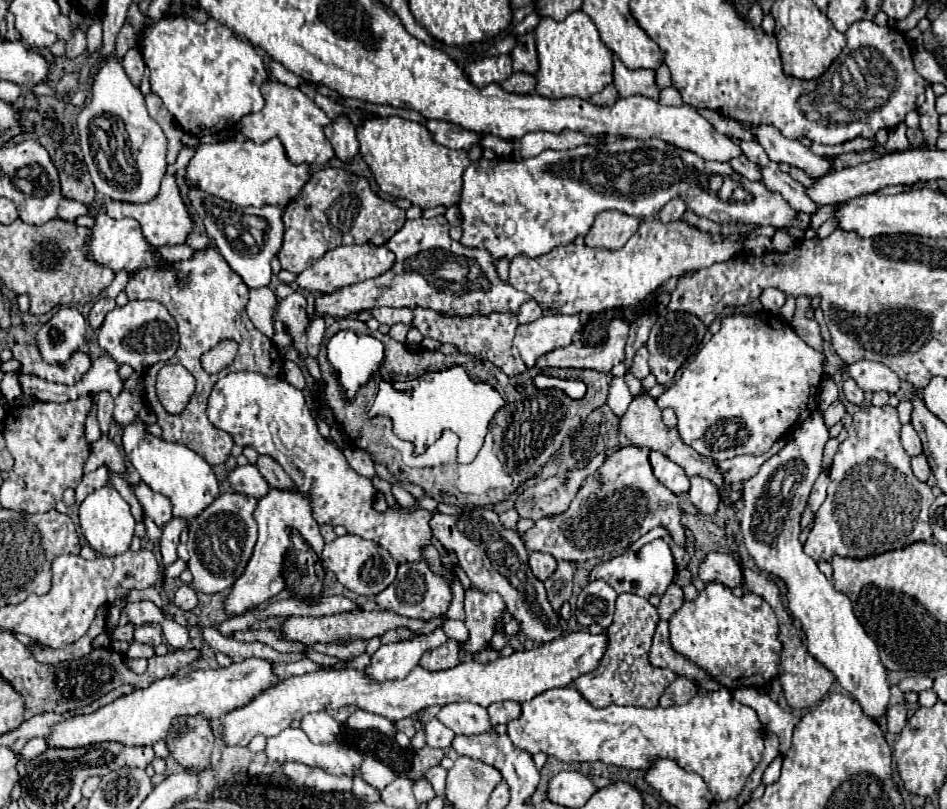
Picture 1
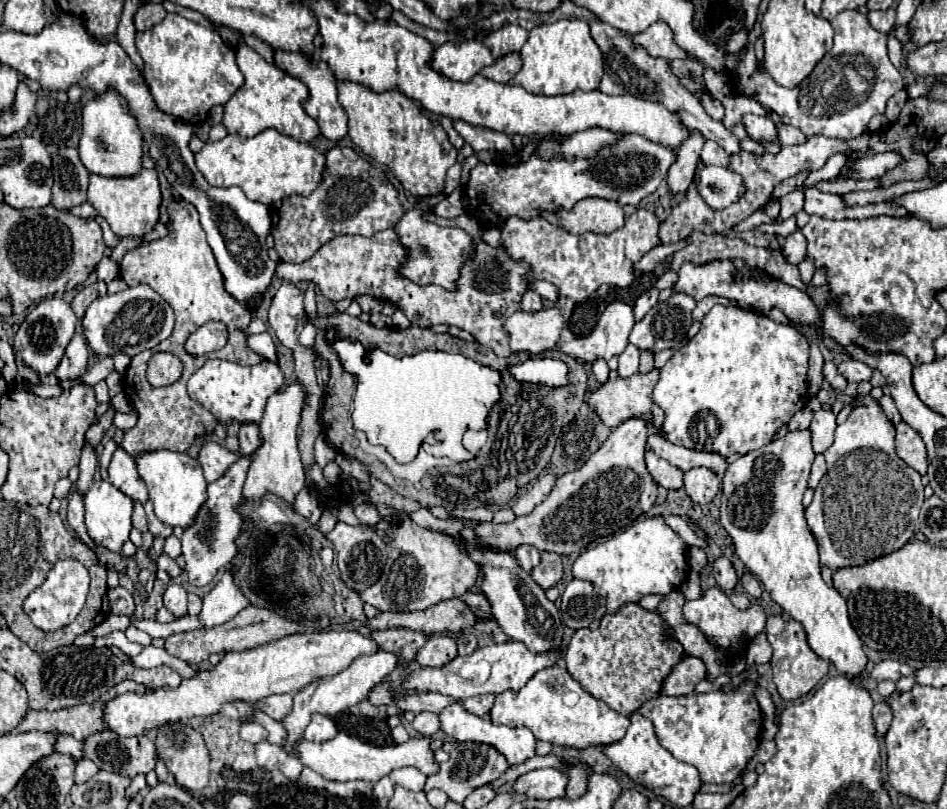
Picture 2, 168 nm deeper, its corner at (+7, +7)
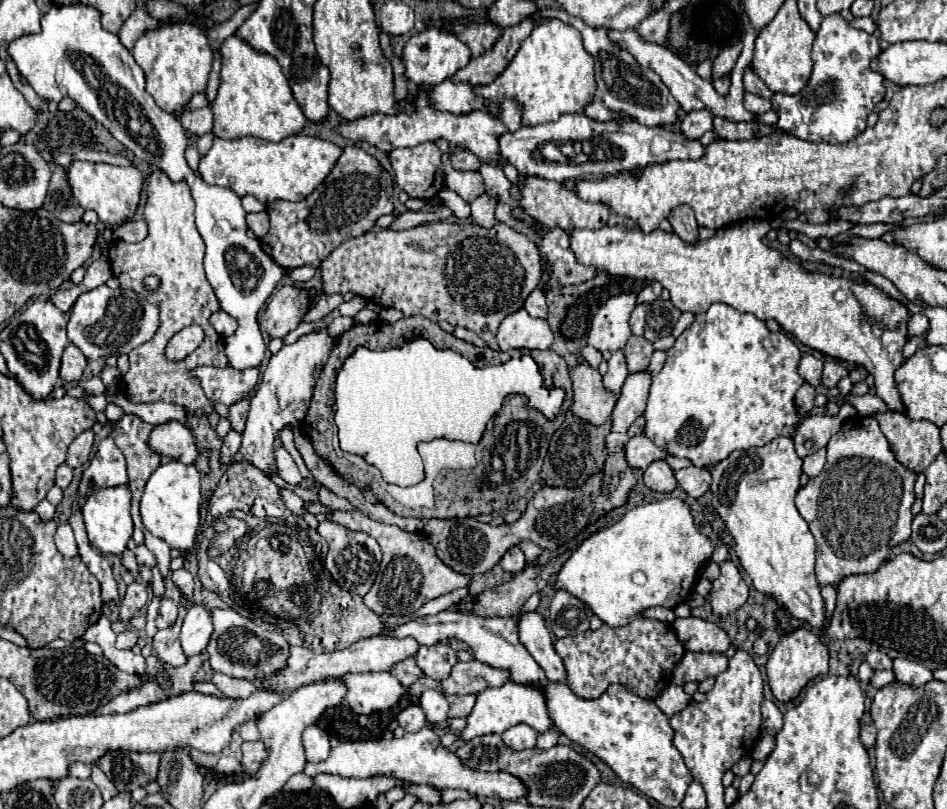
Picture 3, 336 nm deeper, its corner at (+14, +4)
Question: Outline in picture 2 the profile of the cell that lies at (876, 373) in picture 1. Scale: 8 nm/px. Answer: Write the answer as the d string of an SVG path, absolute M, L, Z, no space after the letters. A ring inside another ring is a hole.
M849 357L847 361L843 361L843 363L839 365L839 373L841 373L847 381L861 383L861 381L871 381L873 369L871 369L871 365L863 363L863 361L859 361L859 359Z

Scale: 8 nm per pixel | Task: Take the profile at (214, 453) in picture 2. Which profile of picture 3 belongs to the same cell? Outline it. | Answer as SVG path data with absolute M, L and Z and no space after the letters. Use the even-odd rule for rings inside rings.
M176 420L156 424L148 436L148 446L156 454L174 458L182 464L194 464L200 454L194 434Z

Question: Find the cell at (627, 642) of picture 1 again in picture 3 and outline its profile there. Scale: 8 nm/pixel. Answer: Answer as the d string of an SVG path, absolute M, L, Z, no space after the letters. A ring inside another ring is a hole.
M636 618L622 628L602 624L598 630L556 640L554 650L564 660L568 686L580 698L598 698L612 682L620 682L648 700L654 700L672 682L672 670L686 652L672 626L652 618Z

